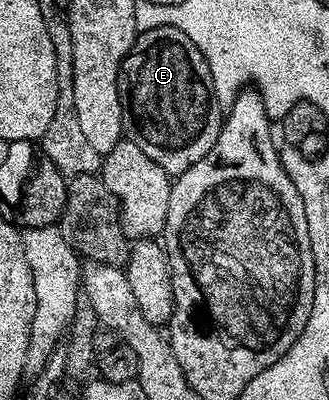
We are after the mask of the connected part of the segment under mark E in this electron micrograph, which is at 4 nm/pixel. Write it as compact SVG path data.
M158 27L157 29L140 31L136 34L135 44L129 49L127 56L119 62L119 96L121 97L121 121L123 122L124 136L130 143L137 145L137 149L145 152L150 159L157 161L157 165L161 165L161 169L165 169L167 174L172 177L185 173L193 164L201 161L201 157L205 157L205 153L209 153L209 149L213 149L219 131L223 128L224 116L221 114L221 108L215 96L213 77L209 73L209 65L201 53L201 49L197 49L197 45L193 45L193 41L189 41L189 37L185 37L185 33L181 33L181 29L176 27Z

